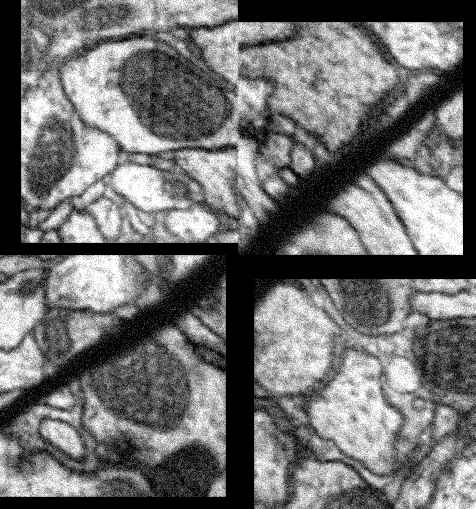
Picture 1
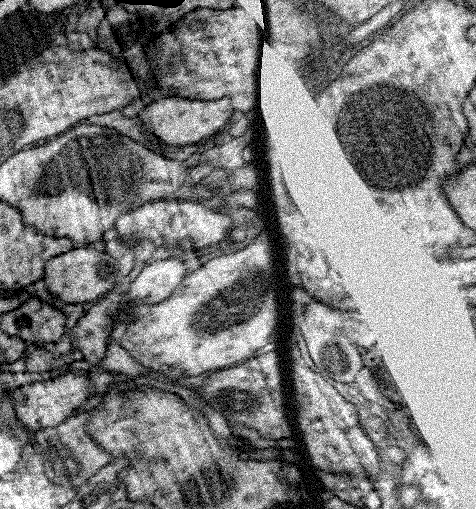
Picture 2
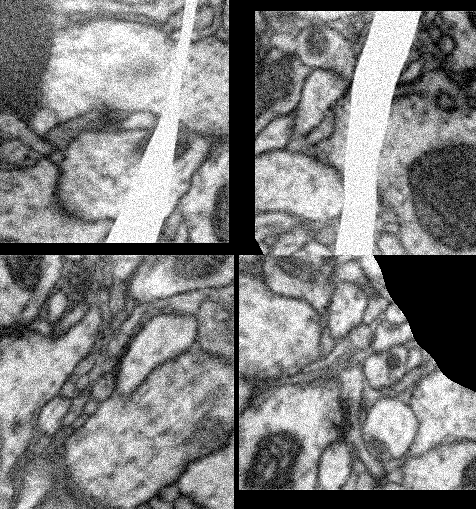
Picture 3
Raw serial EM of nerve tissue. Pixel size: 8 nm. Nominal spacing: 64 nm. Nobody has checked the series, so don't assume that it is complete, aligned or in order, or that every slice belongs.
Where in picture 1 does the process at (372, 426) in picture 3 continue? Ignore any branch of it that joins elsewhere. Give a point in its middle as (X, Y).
(144, 187)

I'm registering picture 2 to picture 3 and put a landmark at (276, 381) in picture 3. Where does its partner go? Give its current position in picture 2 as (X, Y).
(164, 383)

